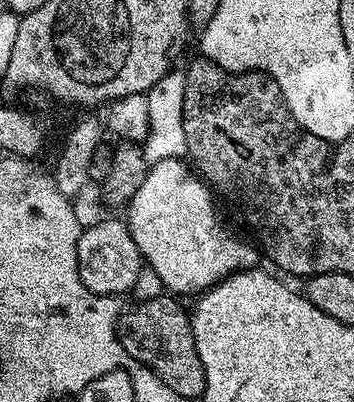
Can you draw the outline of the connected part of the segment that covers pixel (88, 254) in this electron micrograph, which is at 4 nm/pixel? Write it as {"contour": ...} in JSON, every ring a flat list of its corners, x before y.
{"contour":[[121,217,106,218,103,222,94,222,87,225,82,231,78,247,76,248,76,260,80,268,80,280,92,292,97,294,109,294,111,296,123,296,138,282,142,270,144,274,144,263,140,248,136,248,136,240,132,240,132,232]]}

